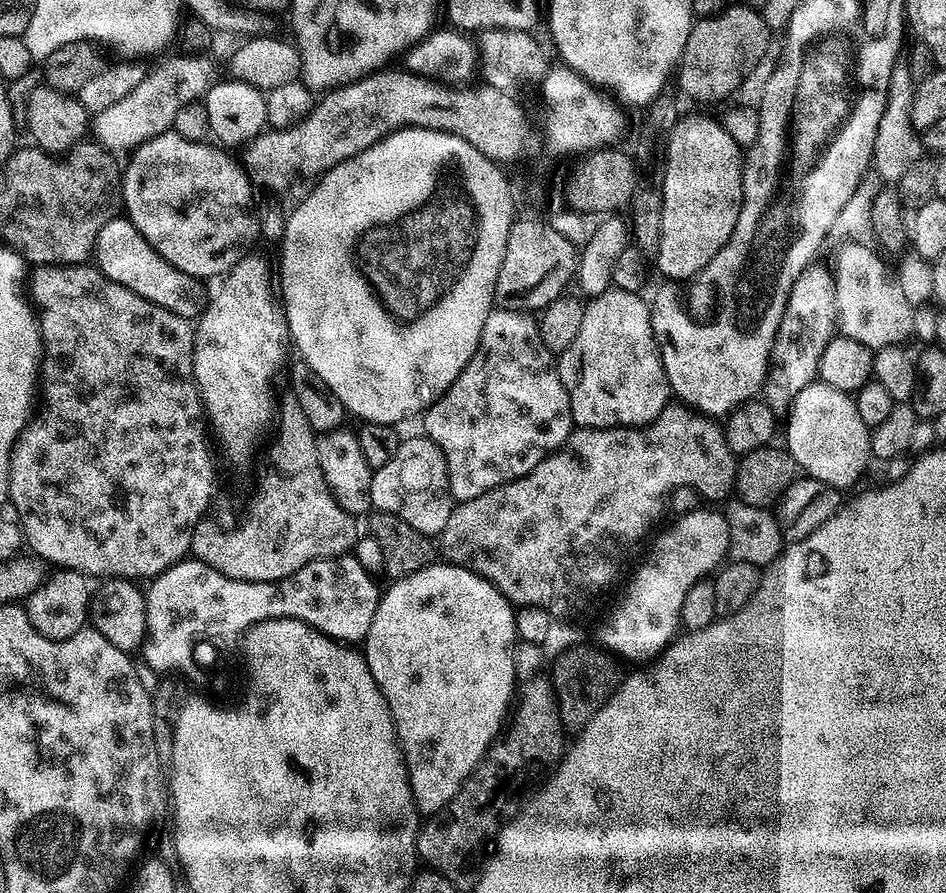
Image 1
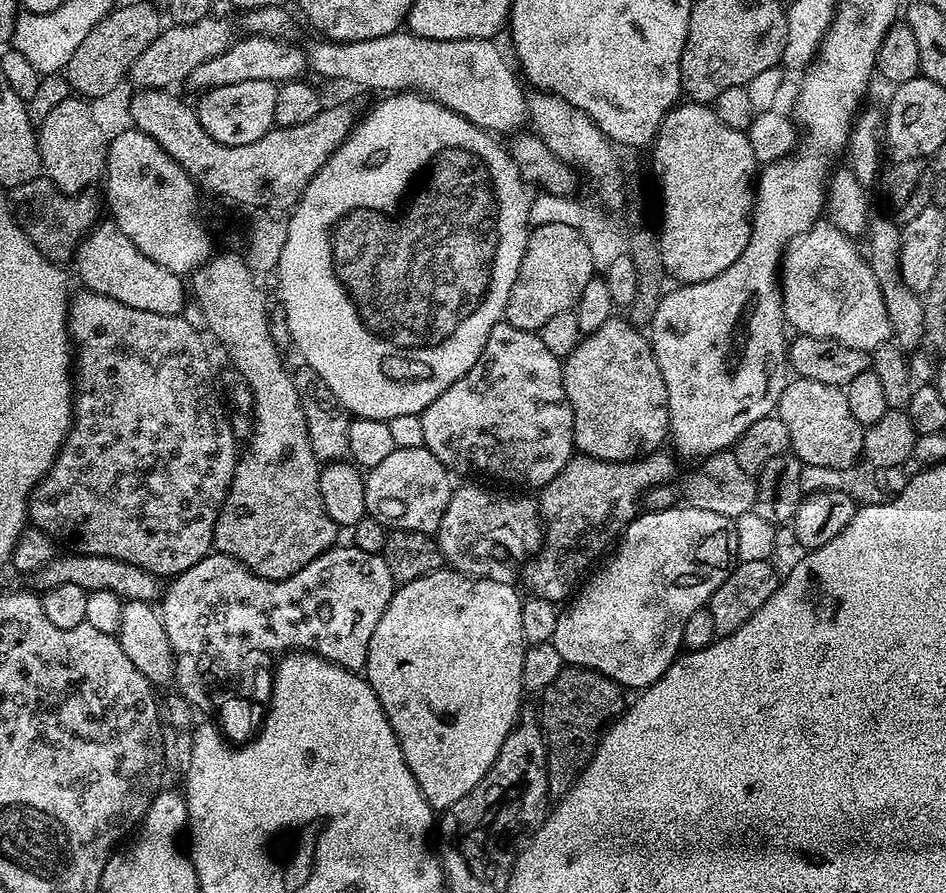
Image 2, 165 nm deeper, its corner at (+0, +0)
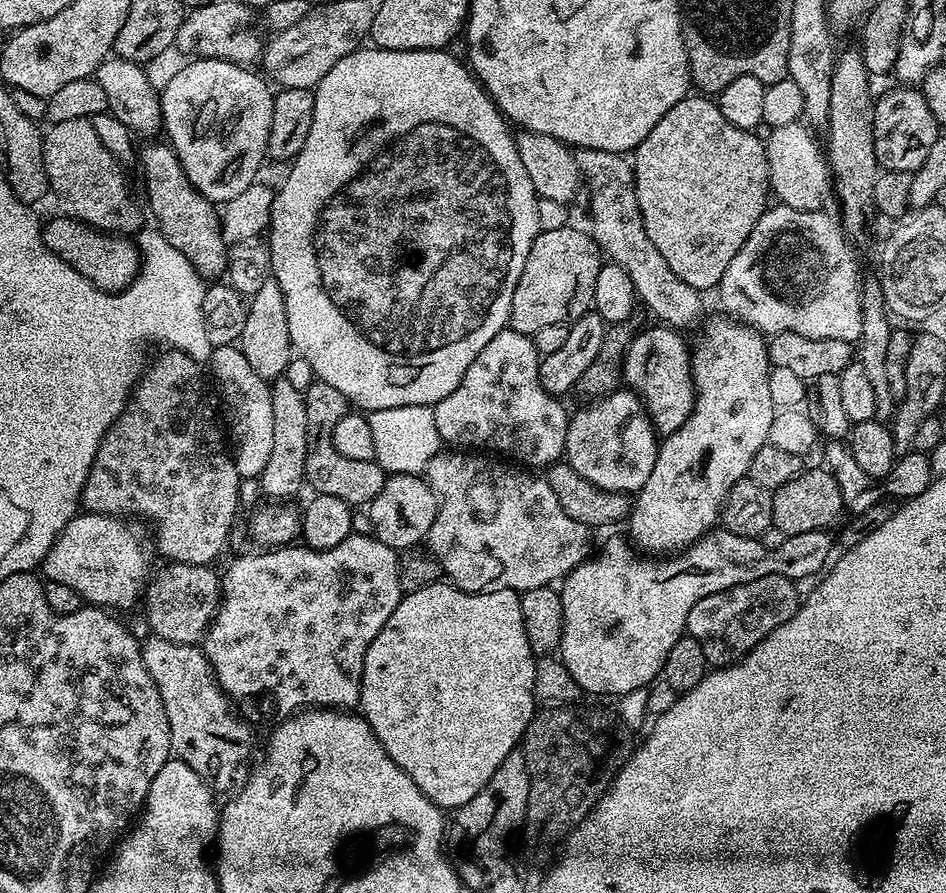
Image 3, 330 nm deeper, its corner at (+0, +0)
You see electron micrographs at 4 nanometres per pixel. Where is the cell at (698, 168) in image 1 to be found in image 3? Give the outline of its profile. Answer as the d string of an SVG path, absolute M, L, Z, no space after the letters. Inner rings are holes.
M700 94L685 96L662 117L658 122L658 126L654 126L654 130L650 130L650 134L646 134L644 141L634 149L636 193L638 194L638 206L642 214L642 222L646 226L646 234L650 234L650 242L654 242L658 254L662 254L662 258L666 258L670 270L674 270L674 274L678 274L678 278L682 278L682 282L686 282L686 286L694 286L697 290L705 290L704 288L715 289L719 285L722 274L726 274L726 266L730 266L734 254L738 254L738 250L742 250L742 246L746 242L746 238L750 238L758 218L770 204L770 201L768 201L768 196L770 200L768 149L765 141L761 137L759 140L755 131L739 128L731 124L728 121L725 109L723 107L720 109L718 105L711 104L708 100L711 99Z

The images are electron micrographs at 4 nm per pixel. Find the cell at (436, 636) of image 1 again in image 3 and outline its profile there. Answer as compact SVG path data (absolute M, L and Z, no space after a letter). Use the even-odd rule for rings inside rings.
M437 582L437 583L435 583L435 584L431 584L431 585L430 585L430 586L426 586L426 587L425 587L425 588L423 588L423 589L422 589L422 590L414 590L414 591L413 591L413 592L409 592L409 593L407 593L407 594L404 594L404 595L401 595L401 597L400 597L400 601L399 601L399 602L398 602L398 606L397 606L397 607L396 607L396 609L395 609L395 610L394 610L394 614L390 614L390 618L386 618L386 626L382 626L382 630L378 630L378 638L374 638L374 642L370 642L370 646L369 646L369 647L368 647L368 649L367 649L367 650L366 650L366 662L365 662L365 663L364 663L364 665L363 665L363 666L362 666L362 686L361 686L361 687L360 687L360 702L359 702L359 705L358 705L358 708L359 708L359 711L360 711L360 712L361 712L361 713L362 713L362 715L363 715L363 717L364 717L364 721L366 721L366 723L367 723L367 724L368 724L368 725L369 725L369 726L370 726L370 730L374 730L374 734L375 734L375 735L376 735L376 737L377 737L377 738L378 738L378 742L382 742L382 746L383 746L383 747L384 747L384 749L385 749L385 750L386 750L386 754L390 754L390 758L391 758L391 759L392 759L392 761L394 761L394 763L396 763L396 765L398 765L398 766L399 766L399 767L400 767L400 768L401 768L401 769L402 769L402 770L406 770L406 774L407 774L407 775L408 775L408 776L409 776L409 778L411 778L411 780L412 780L412 781L413 781L413 782L414 782L414 786L418 786L418 790L422 790L422 794L426 794L426 798L430 798L430 799L431 799L431 800L432 800L432 801L433 801L433 802L435 802L435 804L436 804L436 805L438 805L438 807L440 807L440 809L442 809L442 810L455 810L455 809L458 809L458 808L460 808L460 807L461 807L461 806L462 806L462 805L464 805L464 804L465 804L465 803L466 803L466 802L470 802L470 798L474 798L474 794L478 794L478 790L482 790L482 786L486 786L486 782L490 782L490 778L491 778L491 777L492 777L492 775L493 775L493 774L494 774L494 770L498 770L498 766L502 766L502 758L506 758L506 754L510 754L510 753L511 753L511 752L515 752L515 751L517 751L517 748L518 748L518 745L519 745L519 744L520 744L520 743L521 743L521 741L523 741L523 739L524 739L524 731L525 731L525 730L527 730L527 728L528 728L528 724L529 724L529 722L530 722L530 721L531 721L531 720L532 720L532 718L533 718L533 716L535 716L535 715L536 715L536 713L537 713L537 711L538 711L538 701L537 701L537 698L536 698L536 695L534 695L534 693L533 693L533 692L532 692L532 691L533 691L533 690L534 690L534 670L535 670L535 669L536 669L536 662L537 662L537 657L535 657L535 656L533 656L533 654L532 654L532 651L531 651L531 650L530 650L530 642L526 642L526 626L525 626L525 625L524 625L524 623L523 623L523 622L522 622L522 606L521 606L521 605L520 605L520 596L519 596L519 595L517 595L517 593L515 593L515 592L511 592L511 591L510 591L510 590L494 590L494 591L493 591L493 592L464 592L464 591L462 591L462 590L461 590L461 588L457 588L457 587L455 587L455 586L453 586L453 585L452 585L452 584L451 584L451 583L448 583L448 582Z

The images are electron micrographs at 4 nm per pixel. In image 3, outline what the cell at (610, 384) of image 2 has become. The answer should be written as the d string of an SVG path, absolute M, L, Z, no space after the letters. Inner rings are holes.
M617 390L593 399L589 404L592 404L589 408L580 408L577 412L571 413L564 447L567 464L578 470L578 474L582 474L586 482L602 490L638 494L642 486L646 486L650 474L654 474L654 462L658 458L660 449L656 425L648 416L643 399L631 390Z

